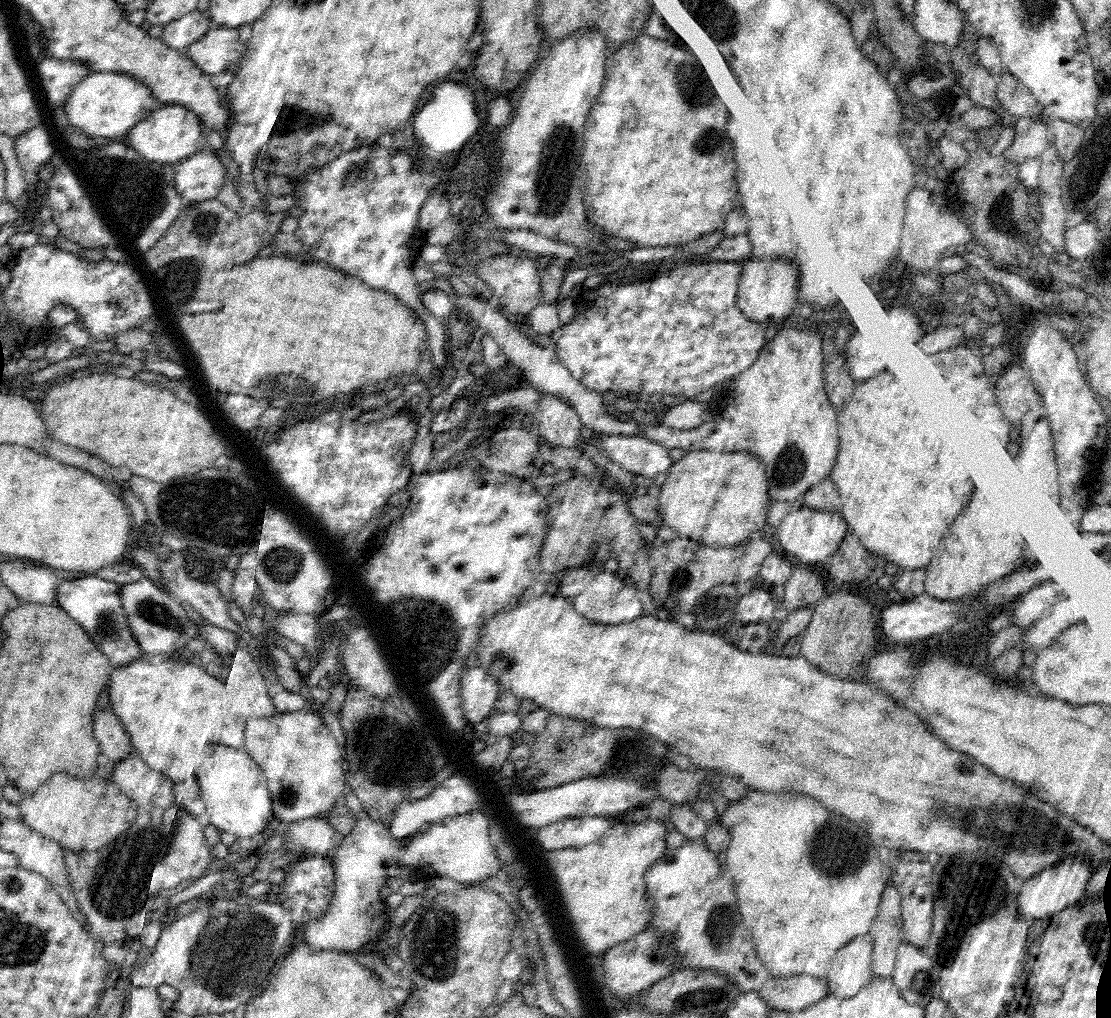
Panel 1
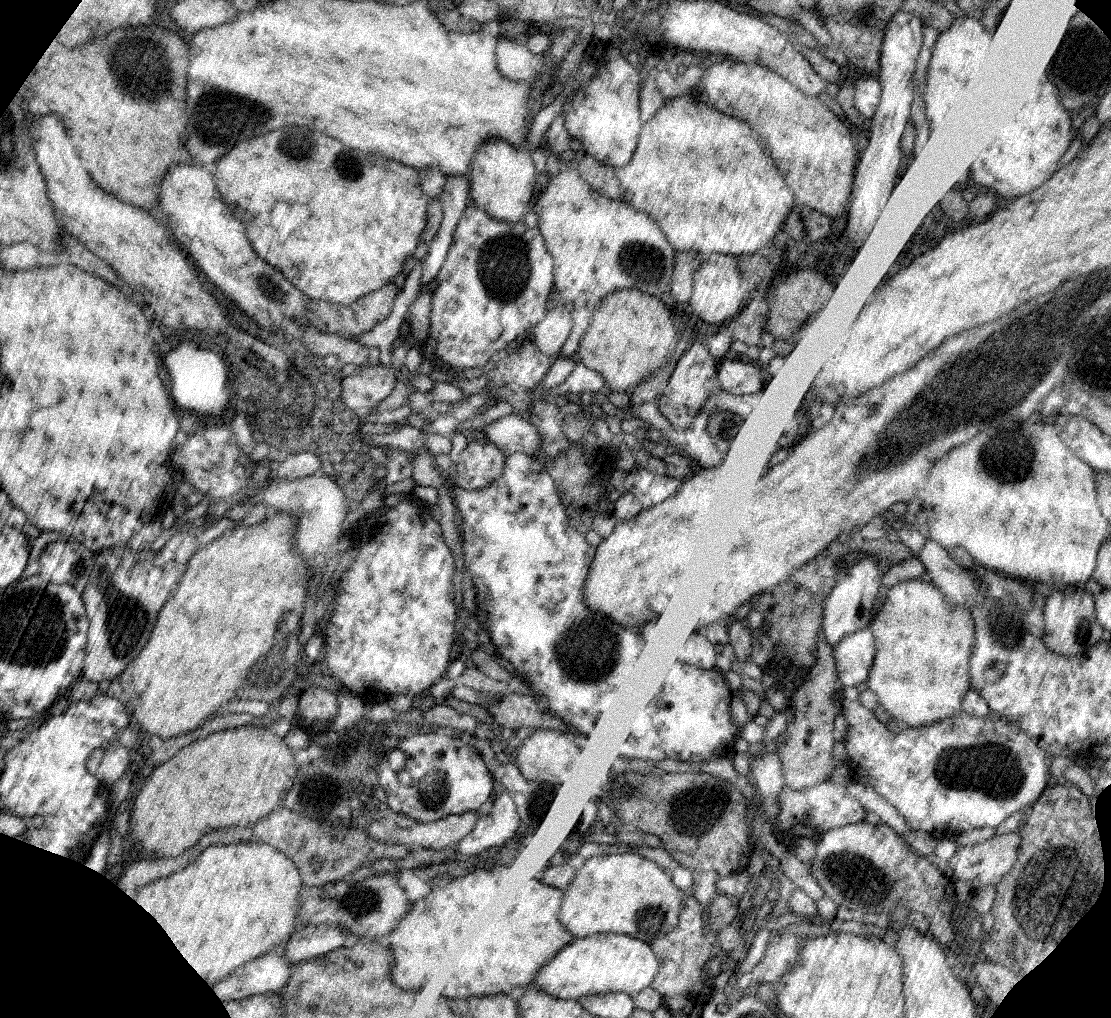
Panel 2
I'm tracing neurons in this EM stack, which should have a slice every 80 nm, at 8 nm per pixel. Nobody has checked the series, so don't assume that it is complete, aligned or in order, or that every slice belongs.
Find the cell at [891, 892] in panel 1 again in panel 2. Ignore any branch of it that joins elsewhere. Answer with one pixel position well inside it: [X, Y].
[1081, 436]

